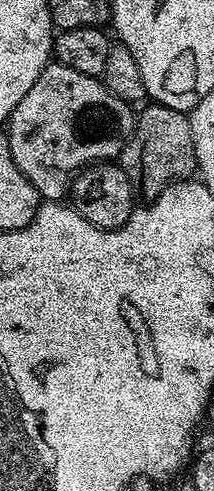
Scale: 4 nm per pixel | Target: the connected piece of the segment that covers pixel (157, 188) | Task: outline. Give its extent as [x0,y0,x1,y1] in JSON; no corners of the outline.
[120,102,198,202]

